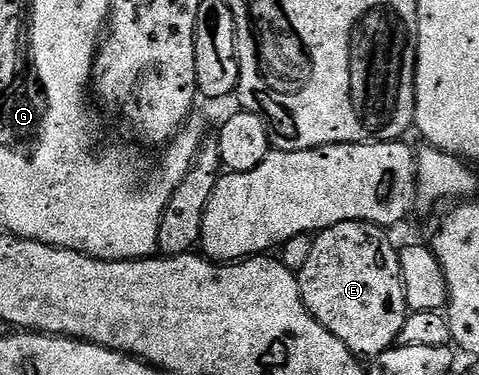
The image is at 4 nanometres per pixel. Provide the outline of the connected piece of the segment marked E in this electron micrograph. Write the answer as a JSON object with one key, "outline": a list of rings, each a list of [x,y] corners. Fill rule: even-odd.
{"outline":[[[364,220],[338,222],[338,226],[330,226],[313,239],[310,258],[298,273],[300,296],[308,313],[357,358],[375,358],[392,348],[399,341],[402,326],[410,315],[400,273],[400,254],[397,245],[388,241],[388,235],[379,224],[368,224]]]}

